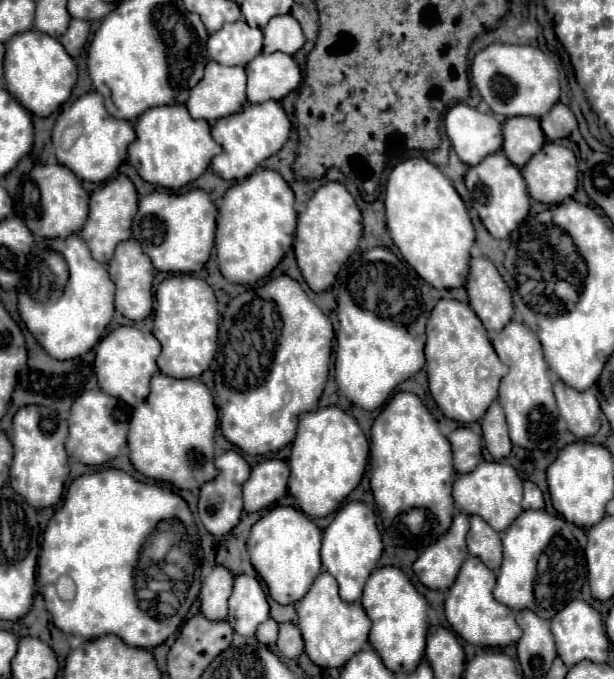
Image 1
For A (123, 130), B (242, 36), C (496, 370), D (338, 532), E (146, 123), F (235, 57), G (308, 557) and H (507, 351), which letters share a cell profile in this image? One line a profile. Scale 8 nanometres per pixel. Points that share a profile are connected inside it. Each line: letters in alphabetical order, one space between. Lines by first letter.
A
B F
C
D
E
G
H

